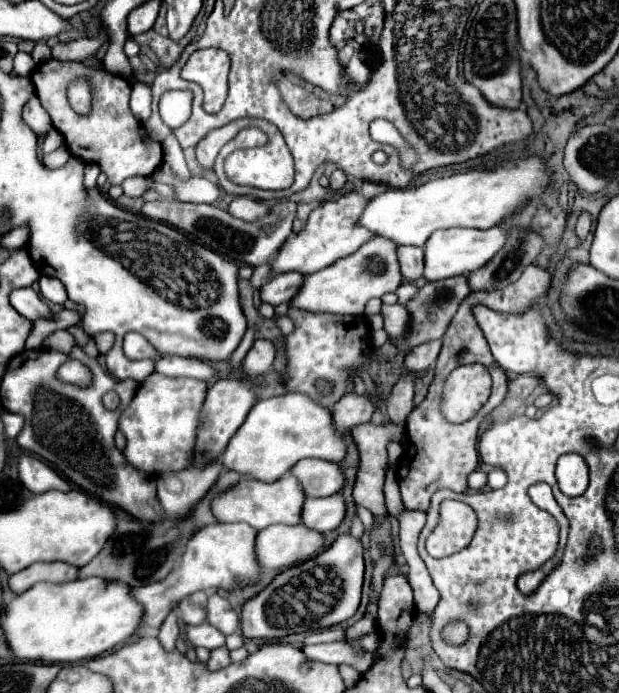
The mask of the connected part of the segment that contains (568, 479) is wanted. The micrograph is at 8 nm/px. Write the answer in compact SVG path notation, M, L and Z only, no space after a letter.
M562 455L556 463L558 487L568 497L578 497L589 483L588 466L580 455Z

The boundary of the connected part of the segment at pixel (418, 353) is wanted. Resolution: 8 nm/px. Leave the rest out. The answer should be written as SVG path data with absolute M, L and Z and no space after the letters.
M428 341L428 343L424 343L424 345L418 345L418 347L412 349L412 353L408 353L406 359L404 359L406 373L426 371L428 367L434 365L438 353L440 353L440 341Z

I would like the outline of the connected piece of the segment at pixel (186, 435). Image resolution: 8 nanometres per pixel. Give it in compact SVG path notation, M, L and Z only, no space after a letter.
M152 373L138 385L132 403L122 411L120 431L126 435L124 455L128 463L150 475L162 471L180 471L192 459L192 447L196 441L198 411L206 397L206 381L164 377Z

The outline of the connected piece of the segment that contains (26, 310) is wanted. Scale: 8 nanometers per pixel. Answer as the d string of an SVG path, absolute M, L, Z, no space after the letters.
M24 287L24 289L16 289L10 295L10 303L12 307L24 315L30 321L38 321L38 319L52 319L52 311L50 307L38 297L38 293L32 287Z

